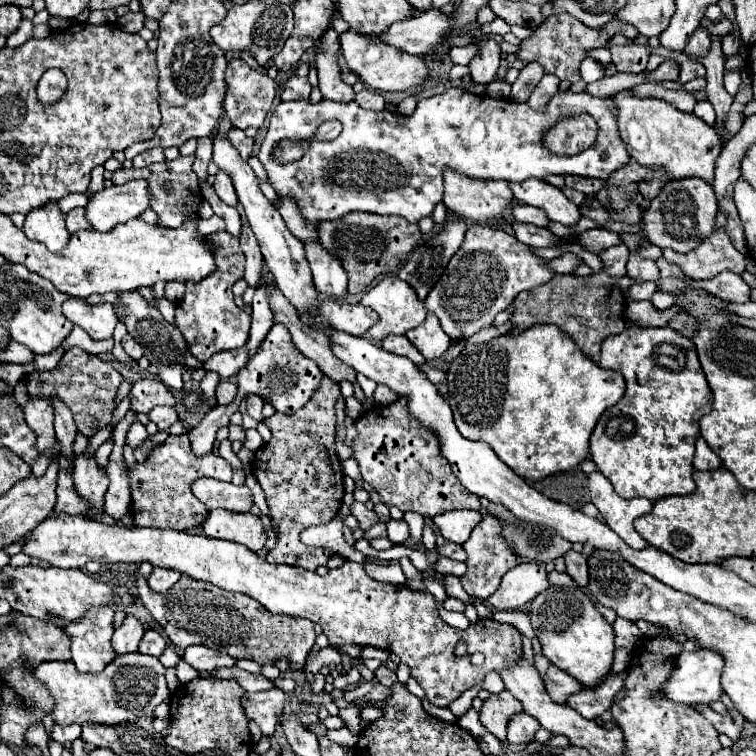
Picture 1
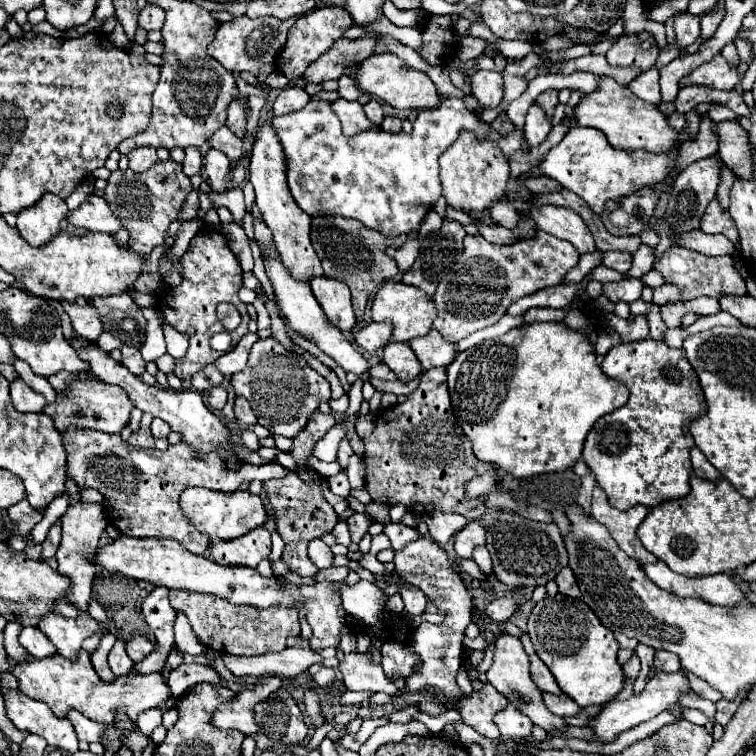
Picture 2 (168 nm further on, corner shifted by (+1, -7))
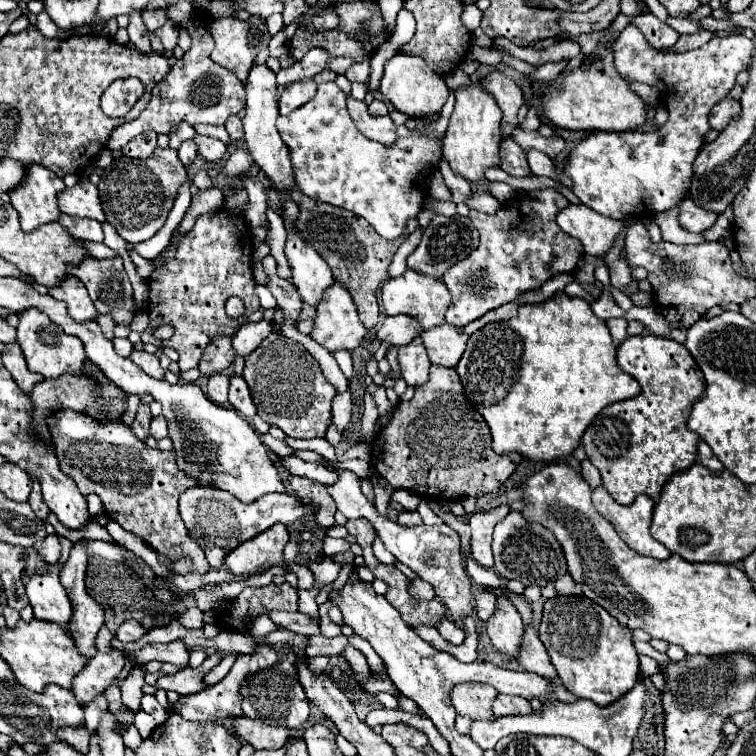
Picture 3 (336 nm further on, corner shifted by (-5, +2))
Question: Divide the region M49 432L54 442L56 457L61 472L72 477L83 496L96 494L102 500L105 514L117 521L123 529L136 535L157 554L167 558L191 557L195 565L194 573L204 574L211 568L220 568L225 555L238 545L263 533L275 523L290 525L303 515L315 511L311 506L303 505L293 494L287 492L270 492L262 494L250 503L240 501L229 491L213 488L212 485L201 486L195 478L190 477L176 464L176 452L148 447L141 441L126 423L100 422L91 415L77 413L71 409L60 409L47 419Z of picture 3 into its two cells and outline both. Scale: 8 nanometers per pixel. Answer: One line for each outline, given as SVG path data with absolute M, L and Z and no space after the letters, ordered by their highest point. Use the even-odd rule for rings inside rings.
M60 409L47 419L47 424L61 472L72 477L83 496L90 493L98 495L102 500L107 517L117 521L117 524L120 524L130 534L139 537L155 553L165 555L167 558L179 558L183 555L191 557L195 565L194 573L204 574L211 569L204 549L198 545L197 540L190 537L188 528L179 512L180 495L185 489L201 485L201 483L178 468L176 452L148 447L144 441L136 437L131 426L126 423L100 422L91 415L77 413L71 409Z
M212 485L189 487L179 498L179 512L188 533L204 549L206 560L211 568L220 568L225 555L238 545L263 533L275 523L290 525L303 515L313 514L315 508L303 505L293 494L287 492L270 492L262 494L250 503L240 501L229 491L213 488Z

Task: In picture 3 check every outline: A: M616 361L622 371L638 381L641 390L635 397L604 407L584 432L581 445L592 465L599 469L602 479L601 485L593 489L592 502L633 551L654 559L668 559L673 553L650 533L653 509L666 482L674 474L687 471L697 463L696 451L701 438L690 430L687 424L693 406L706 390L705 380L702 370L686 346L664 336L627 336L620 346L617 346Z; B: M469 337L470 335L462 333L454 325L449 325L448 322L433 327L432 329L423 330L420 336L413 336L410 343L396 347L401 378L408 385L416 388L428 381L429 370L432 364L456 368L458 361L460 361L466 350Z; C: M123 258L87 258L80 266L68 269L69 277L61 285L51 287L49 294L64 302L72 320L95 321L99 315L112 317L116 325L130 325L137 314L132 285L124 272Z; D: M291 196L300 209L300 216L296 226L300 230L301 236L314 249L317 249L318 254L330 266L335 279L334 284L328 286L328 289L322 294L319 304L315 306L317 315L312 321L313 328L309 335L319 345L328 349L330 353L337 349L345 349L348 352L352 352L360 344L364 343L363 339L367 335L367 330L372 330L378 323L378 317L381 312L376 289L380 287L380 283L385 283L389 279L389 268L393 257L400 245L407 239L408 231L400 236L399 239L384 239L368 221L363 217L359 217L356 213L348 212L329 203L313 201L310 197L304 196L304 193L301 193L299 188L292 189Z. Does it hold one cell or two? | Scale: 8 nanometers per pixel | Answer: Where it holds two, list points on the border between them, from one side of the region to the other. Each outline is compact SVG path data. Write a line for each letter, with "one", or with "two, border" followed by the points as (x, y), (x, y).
A: two, border (601, 484), (614, 499), (624, 505), (643, 493), (655, 501)
B: two, border (419, 336), (427, 357), (432, 363)
C: two, border (69, 276), (75, 276), (84, 285), (89, 298), (101, 314)
D: two, border (335, 281), (338, 280), (347, 288), (355, 303), (358, 320), (367, 329)

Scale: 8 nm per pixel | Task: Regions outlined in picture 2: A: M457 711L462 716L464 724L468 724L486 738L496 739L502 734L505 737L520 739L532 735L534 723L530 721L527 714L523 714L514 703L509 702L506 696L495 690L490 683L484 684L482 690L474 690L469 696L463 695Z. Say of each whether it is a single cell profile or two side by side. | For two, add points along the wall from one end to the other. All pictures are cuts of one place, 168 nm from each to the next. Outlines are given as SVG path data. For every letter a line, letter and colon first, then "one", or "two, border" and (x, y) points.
A: two, border (508, 700), (507, 704), (493, 717), (493, 722), (500, 734)

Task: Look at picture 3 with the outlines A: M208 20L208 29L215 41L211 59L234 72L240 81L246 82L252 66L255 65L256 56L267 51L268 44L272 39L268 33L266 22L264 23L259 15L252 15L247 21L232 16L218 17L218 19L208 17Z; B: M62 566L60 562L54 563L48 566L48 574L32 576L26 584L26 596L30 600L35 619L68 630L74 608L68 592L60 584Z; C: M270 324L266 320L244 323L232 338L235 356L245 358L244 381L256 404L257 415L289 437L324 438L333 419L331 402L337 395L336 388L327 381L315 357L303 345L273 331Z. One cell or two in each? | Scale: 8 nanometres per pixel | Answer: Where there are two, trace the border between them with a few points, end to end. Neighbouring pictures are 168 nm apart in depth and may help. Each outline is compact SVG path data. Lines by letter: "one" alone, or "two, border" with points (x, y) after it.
A: one
B: one
C: two, border (273, 331), (259, 344), (245, 358)

